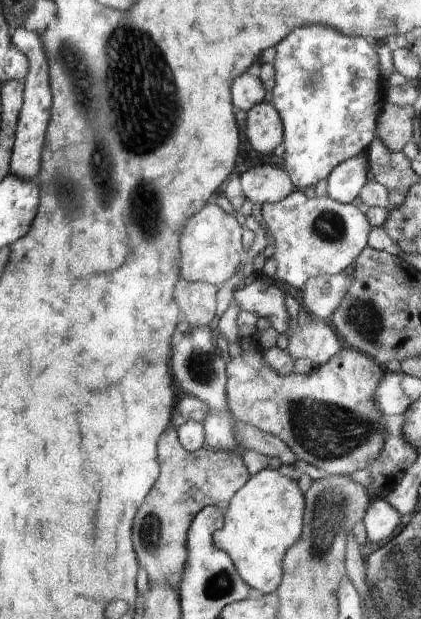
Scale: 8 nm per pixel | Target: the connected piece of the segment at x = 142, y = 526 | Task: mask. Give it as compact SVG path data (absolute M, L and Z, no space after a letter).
M175 427L158 439L158 461L160 477L134 517L132 539L138 563L148 573L149 585L170 585L179 593L186 567L186 537L190 523L208 506L225 512L234 493L244 487L251 476L243 463L241 451L218 451L207 447L186 451L178 441Z

